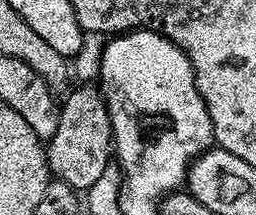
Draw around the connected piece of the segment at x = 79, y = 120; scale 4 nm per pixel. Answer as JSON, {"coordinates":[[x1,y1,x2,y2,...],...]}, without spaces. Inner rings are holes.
{"coordinates":[[82,83,61,102,56,123,56,135,48,138,46,161,55,178,68,183,76,191,86,191,99,178,112,159,112,123,106,100,93,84]]}

